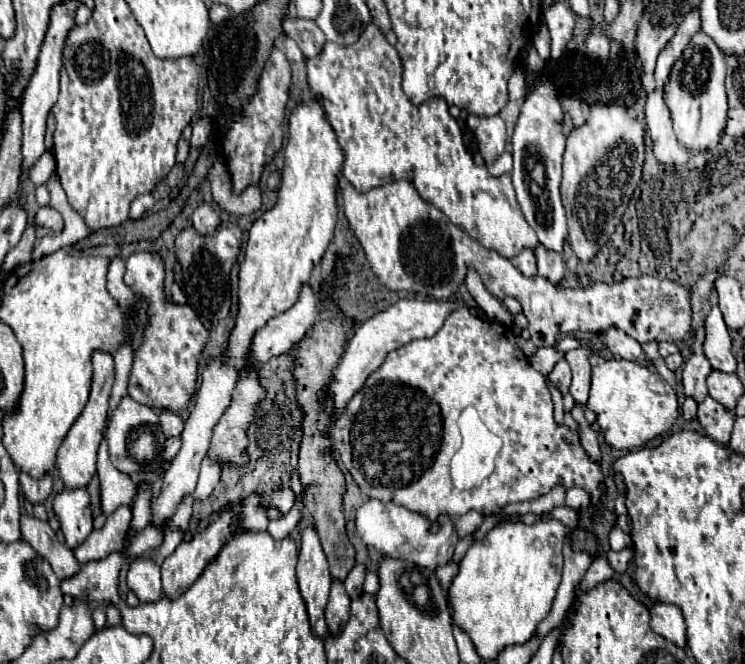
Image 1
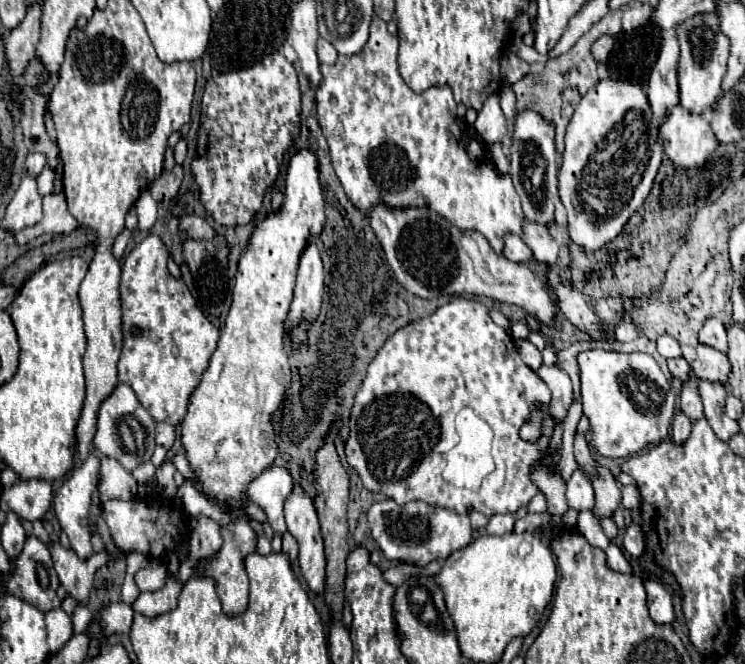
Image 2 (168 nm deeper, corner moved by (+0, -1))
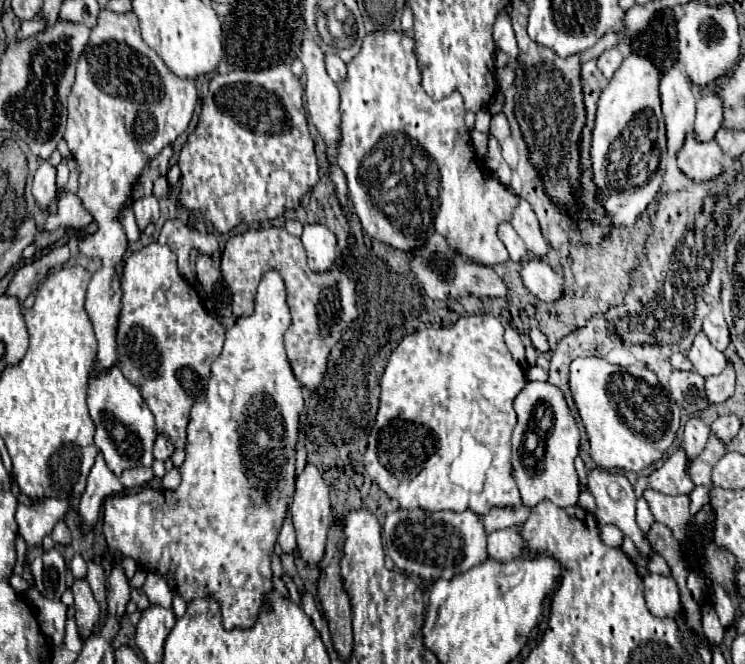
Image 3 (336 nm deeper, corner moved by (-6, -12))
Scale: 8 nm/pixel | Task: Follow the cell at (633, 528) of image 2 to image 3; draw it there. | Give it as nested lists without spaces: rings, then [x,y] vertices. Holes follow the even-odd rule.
[[[640,498],[640,500],[636,502],[636,522],[638,522],[640,530],[644,532],[644,536],[648,536],[648,530],[650,530],[650,526],[654,524],[654,516],[652,516],[648,504],[644,502],[644,498]]]

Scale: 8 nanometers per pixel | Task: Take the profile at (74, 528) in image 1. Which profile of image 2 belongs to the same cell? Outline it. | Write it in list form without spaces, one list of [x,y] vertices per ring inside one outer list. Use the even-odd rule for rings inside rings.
[[[94,451],[88,453],[82,465],[72,469],[70,479],[64,481],[64,485],[56,493],[56,517],[60,521],[62,531],[68,535],[72,549],[80,559],[90,559],[92,557],[92,543],[90,543],[90,529],[88,529],[88,511],[92,503],[92,493],[98,487],[100,479],[100,459],[94,455]]]

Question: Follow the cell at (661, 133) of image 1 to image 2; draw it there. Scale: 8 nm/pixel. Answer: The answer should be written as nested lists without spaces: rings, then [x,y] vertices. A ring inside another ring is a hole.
[[[680,105],[670,109],[670,117],[662,123],[658,139],[664,145],[664,153],[668,155],[668,159],[680,169],[702,167],[706,163],[706,159],[718,147],[718,141],[716,141],[712,129],[710,129],[708,119],[704,115],[698,115],[698,113],[686,113],[686,109],[682,109]]]

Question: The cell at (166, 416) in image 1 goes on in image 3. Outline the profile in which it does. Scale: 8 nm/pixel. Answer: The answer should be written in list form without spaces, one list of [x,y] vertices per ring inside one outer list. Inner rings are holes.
[[[160,434],[156,438],[156,448],[154,448],[154,458],[156,460],[168,460],[174,454],[174,444],[170,442],[170,438],[166,438],[164,434]]]

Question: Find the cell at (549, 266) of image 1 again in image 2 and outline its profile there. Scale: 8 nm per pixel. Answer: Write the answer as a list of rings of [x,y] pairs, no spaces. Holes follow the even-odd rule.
[[[524,217],[522,235],[520,237],[532,249],[532,253],[534,253],[538,263],[554,267],[554,263],[558,259],[558,245],[550,237],[546,225],[538,225],[538,223],[534,223],[534,221]]]

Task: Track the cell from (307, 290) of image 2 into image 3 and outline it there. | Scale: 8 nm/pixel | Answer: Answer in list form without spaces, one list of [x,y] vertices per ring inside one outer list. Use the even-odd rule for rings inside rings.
[[[306,224],[302,244],[308,254],[308,266],[314,272],[324,274],[332,270],[336,262],[336,238],[328,228],[324,228],[322,224]]]

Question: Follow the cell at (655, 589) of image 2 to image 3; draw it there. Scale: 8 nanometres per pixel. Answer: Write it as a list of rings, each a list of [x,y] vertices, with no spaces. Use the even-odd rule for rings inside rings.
[[[658,574],[644,576],[646,588],[646,604],[648,610],[658,618],[676,618],[680,614],[680,596],[676,582],[672,578],[664,578]]]

